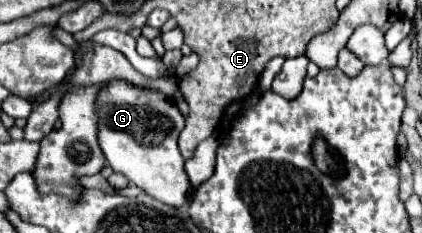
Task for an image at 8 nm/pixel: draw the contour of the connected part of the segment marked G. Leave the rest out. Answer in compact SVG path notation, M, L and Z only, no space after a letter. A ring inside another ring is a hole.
M109 80L97 94L97 140L115 172L123 172L131 184L143 188L149 196L171 204L185 206L191 184L183 170L183 156L177 148L177 136L185 124L177 104L165 94L135 86L127 80ZM187 190L187 196L185 196Z

